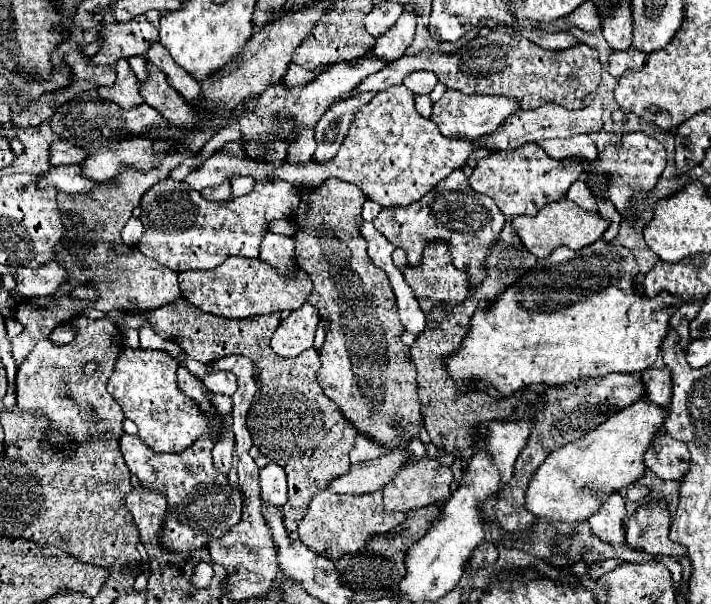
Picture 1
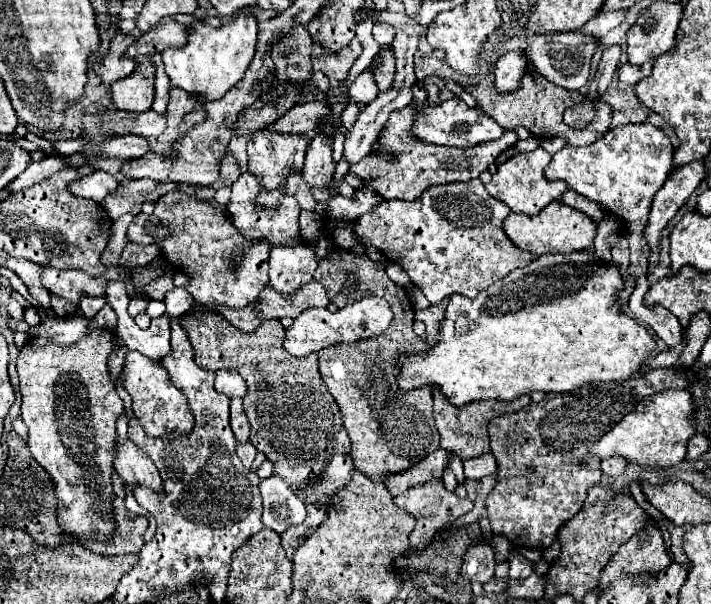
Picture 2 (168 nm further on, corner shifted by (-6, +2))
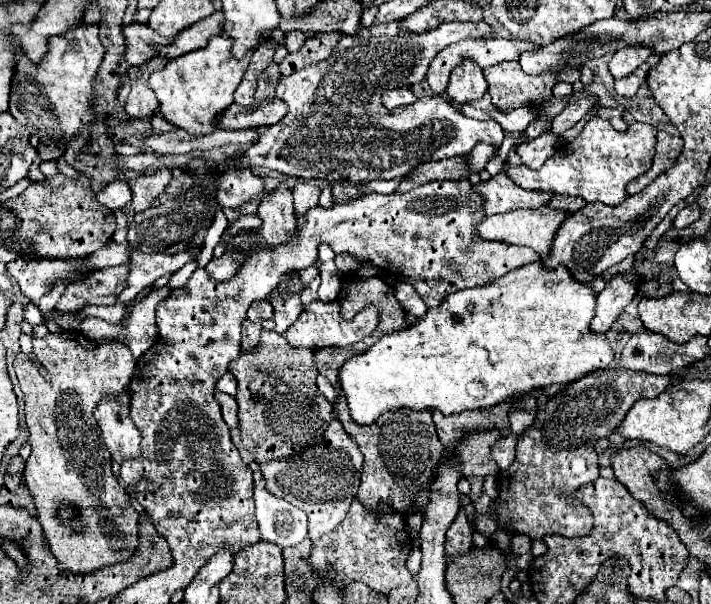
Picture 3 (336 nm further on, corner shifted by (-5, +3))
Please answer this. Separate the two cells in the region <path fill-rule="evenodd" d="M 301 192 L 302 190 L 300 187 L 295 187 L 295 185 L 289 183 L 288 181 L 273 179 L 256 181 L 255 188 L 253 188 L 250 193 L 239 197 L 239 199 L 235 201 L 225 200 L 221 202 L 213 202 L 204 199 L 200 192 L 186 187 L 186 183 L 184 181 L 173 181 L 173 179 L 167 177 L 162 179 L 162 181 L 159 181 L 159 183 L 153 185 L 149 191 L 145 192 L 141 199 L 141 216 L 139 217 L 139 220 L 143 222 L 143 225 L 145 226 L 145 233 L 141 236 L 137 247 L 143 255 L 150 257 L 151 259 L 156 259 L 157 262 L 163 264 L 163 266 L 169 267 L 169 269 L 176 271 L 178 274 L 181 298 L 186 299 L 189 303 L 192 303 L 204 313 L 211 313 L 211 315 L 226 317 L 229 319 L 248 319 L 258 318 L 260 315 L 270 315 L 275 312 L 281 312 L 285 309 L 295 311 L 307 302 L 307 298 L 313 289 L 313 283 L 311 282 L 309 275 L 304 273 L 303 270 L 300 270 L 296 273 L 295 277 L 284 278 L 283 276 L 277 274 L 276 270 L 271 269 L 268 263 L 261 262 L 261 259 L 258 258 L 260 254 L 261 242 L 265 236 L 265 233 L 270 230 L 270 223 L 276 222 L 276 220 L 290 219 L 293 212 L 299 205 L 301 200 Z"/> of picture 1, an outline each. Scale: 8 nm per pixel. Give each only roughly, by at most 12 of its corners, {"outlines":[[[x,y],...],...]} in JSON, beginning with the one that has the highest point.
{"outlines":[[[170,177],[143,195],[139,251],[182,273],[259,258],[301,188],[207,201]],[[258,258],[178,273],[204,313],[258,318],[302,307],[313,289]]]}

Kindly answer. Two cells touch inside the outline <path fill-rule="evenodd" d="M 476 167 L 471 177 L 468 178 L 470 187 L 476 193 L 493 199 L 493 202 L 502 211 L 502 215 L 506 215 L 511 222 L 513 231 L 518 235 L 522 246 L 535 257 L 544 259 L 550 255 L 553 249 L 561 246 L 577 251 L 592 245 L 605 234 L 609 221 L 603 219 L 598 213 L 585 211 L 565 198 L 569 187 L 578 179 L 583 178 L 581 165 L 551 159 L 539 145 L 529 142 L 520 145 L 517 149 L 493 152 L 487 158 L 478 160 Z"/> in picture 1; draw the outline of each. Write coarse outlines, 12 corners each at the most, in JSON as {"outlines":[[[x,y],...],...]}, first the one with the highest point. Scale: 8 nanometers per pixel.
{"outlines":[[[535,142],[478,160],[470,187],[511,218],[583,178]],[[567,198],[509,222],[525,250],[544,259],[601,239],[609,221]]]}

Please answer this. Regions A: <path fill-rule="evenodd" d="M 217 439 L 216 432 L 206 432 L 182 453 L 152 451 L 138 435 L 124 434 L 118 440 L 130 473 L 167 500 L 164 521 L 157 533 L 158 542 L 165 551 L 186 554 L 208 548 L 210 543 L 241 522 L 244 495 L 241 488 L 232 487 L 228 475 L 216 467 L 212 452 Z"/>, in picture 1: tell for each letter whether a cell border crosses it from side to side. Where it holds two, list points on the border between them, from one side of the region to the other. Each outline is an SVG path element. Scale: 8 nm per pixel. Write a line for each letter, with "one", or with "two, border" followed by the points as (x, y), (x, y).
A: one

